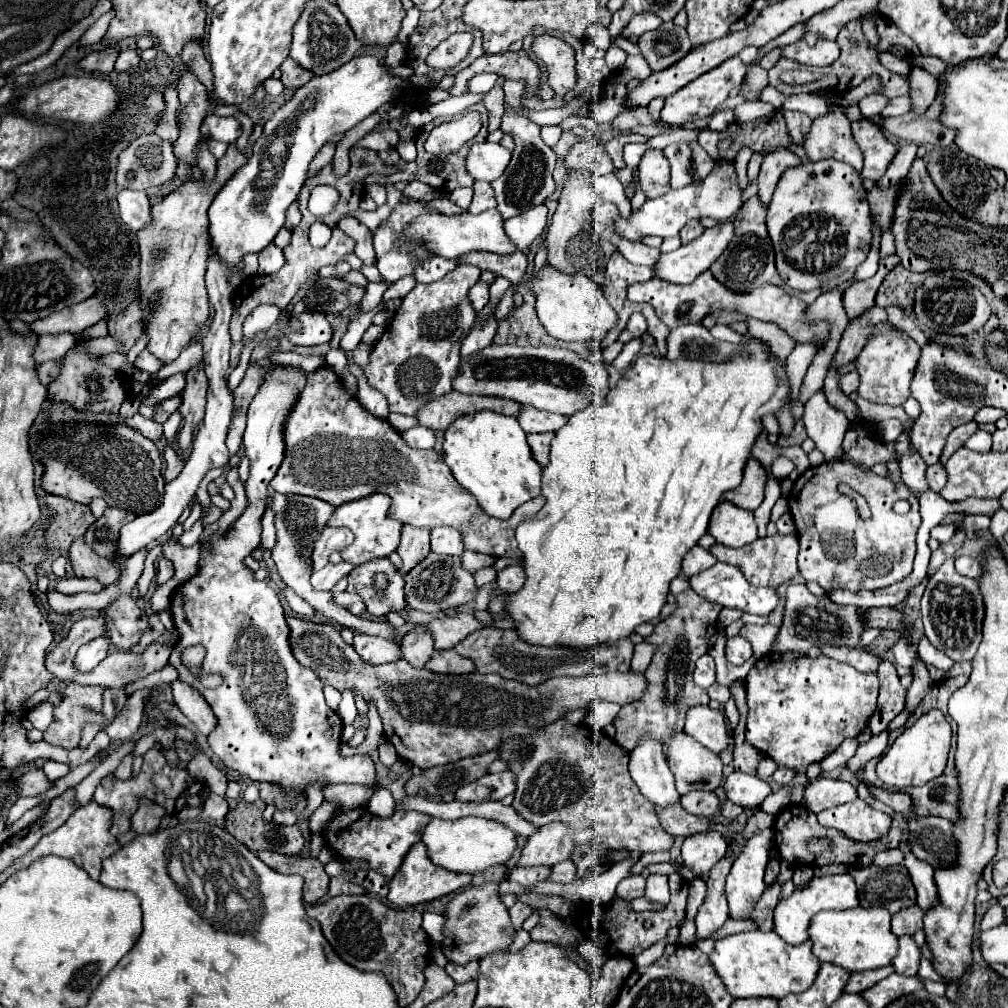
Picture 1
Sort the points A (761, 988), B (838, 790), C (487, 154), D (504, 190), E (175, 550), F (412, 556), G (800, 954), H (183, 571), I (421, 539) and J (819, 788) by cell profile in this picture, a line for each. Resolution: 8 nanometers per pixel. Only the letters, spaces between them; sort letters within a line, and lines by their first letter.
A G
B J
C
D
E H
F I

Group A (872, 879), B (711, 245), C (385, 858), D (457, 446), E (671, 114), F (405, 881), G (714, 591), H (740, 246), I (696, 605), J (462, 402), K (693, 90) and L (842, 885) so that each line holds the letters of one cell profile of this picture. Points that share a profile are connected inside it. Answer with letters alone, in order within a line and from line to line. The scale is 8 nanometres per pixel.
A
B
C
D
E K
F
G
H
I
J
L

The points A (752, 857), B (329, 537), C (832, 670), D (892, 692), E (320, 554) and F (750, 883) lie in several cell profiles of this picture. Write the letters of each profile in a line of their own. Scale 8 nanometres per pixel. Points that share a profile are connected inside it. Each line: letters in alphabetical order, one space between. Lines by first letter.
A F
B E
C
D

